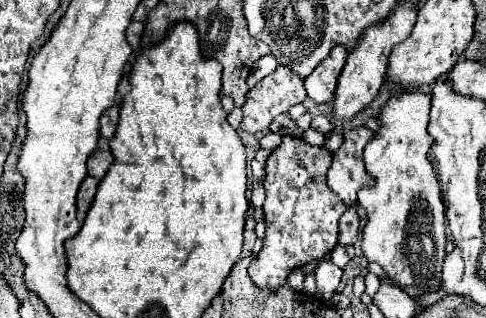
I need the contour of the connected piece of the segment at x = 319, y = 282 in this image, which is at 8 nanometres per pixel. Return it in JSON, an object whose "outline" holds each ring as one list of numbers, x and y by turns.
{"outline":[[320,261,314,269,316,277,316,295,318,297,332,297,332,293,338,289,342,279,342,269,336,267,332,261]]}

